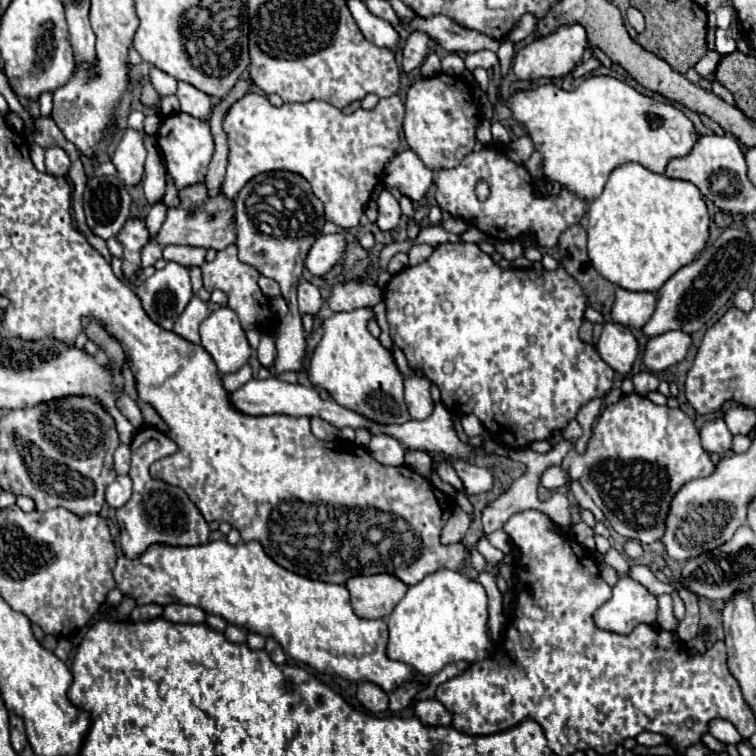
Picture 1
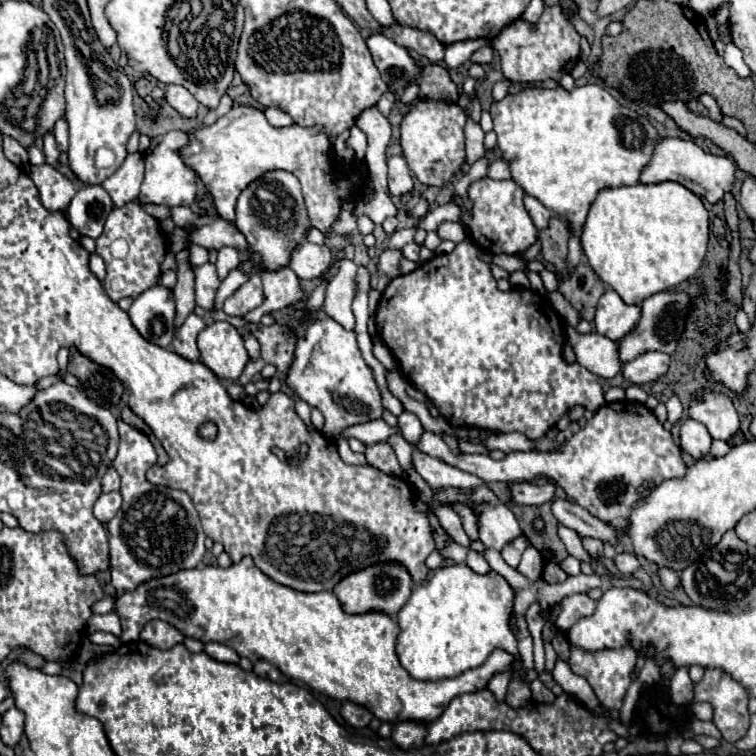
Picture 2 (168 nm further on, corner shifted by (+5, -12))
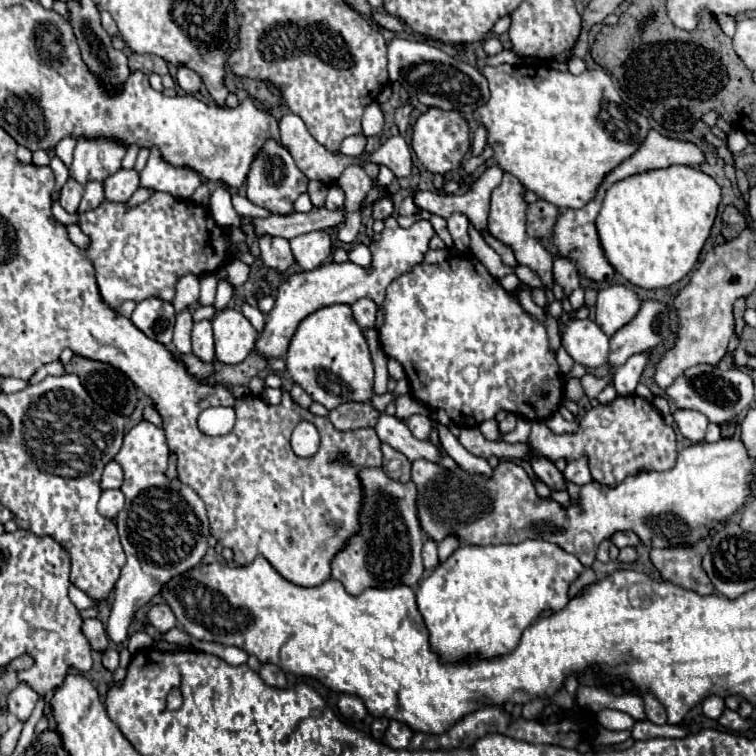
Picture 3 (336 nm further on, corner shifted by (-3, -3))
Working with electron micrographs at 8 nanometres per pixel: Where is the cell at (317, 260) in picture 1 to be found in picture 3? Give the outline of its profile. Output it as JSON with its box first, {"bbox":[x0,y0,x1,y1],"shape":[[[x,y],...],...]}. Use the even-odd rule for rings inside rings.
{"bbox":[291,231,331,271],"shape":[[[315,231],[293,239],[291,249],[293,249],[295,261],[305,271],[311,271],[311,269],[317,269],[331,255],[331,239],[325,231]]]}

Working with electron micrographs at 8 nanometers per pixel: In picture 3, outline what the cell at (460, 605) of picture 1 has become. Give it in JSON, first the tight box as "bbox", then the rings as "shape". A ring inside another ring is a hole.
{"bbox":[415,539,585,665],"shape":[[[527,539],[519,545],[459,547],[447,561],[439,563],[433,573],[419,583],[415,591],[419,613],[423,615],[425,627],[429,631],[431,651],[439,655],[441,663],[453,665],[465,665],[507,655],[509,649],[517,647],[525,627],[539,619],[543,609],[549,607],[553,611],[561,611],[569,603],[567,589],[583,569],[585,567],[575,555],[543,539]]]}

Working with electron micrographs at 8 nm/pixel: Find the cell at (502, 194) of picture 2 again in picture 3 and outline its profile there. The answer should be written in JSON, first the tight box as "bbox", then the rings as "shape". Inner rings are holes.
{"bbox":[487,173,553,287],"shape":[[[505,173],[503,181],[491,193],[491,209],[489,209],[491,227],[487,227],[487,229],[489,229],[489,233],[495,239],[499,239],[507,247],[511,247],[511,251],[517,257],[517,263],[527,265],[533,271],[537,271],[539,277],[543,279],[545,287],[553,287],[553,273],[551,273],[553,257],[551,257],[551,253],[537,239],[527,235],[527,201],[525,201],[525,191],[527,189],[521,185],[521,181],[515,175]]]}

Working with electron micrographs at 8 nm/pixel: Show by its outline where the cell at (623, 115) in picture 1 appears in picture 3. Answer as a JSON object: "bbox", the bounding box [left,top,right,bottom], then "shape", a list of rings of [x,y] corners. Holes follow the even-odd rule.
{"bbox":[475,63,651,209],"shape":[[[503,63],[483,67],[483,75],[489,81],[491,99],[475,111],[475,119],[487,127],[487,141],[493,145],[497,165],[515,175],[525,189],[537,193],[559,209],[581,209],[593,201],[605,177],[641,147],[651,129],[647,117],[621,99],[613,79],[603,69],[571,75],[569,71],[549,67]]]}

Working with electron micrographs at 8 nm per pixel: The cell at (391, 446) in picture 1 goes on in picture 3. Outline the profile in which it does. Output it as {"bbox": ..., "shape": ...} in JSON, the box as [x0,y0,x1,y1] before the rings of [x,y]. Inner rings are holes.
{"bbox":[329,403,379,431],"shape":[[[345,403],[333,409],[329,413],[329,419],[339,431],[353,431],[361,427],[375,427],[379,411],[375,411],[371,403]]]}

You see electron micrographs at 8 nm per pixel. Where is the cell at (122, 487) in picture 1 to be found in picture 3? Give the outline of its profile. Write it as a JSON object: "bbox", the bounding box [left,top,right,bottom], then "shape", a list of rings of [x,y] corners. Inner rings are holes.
{"bbox":[99,489,125,519],"shape":[[[107,489],[107,491],[101,493],[99,511],[101,511],[101,515],[105,515],[107,519],[115,519],[123,505],[125,505],[125,495],[123,495],[123,491],[119,491],[119,489]]]}

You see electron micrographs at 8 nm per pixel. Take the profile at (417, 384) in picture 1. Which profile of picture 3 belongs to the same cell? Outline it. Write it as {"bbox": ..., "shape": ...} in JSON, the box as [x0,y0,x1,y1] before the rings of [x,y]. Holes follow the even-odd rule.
{"bbox":[407,415,431,439],"shape":[[[411,415],[407,419],[407,427],[409,431],[417,437],[417,439],[429,439],[431,433],[431,421],[425,415]]]}

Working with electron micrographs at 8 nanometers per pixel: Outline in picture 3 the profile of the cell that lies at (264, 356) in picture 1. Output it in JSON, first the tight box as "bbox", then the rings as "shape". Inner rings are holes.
{"bbox":[243,305,265,333],"shape":[[[243,305],[243,315],[251,321],[251,325],[255,327],[257,333],[263,333],[263,327],[265,327],[265,317],[263,313],[257,309],[257,307],[251,307],[251,305]]]}

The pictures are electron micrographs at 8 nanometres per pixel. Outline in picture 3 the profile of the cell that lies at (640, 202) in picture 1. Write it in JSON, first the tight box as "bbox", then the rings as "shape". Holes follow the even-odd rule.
{"bbox":[597,165,721,289],"shape":[[[673,165],[617,181],[605,193],[597,233],[611,267],[641,289],[669,287],[697,263],[721,199],[719,185],[699,169]]]}

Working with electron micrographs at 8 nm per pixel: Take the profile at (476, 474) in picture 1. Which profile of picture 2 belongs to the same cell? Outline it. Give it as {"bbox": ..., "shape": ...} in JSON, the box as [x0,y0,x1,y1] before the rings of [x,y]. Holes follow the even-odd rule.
{"bbox":[413,448,483,488],"shape":[[[417,448],[413,450],[413,466],[431,488],[475,488],[483,484],[481,478],[445,464],[443,460],[437,460]]]}

